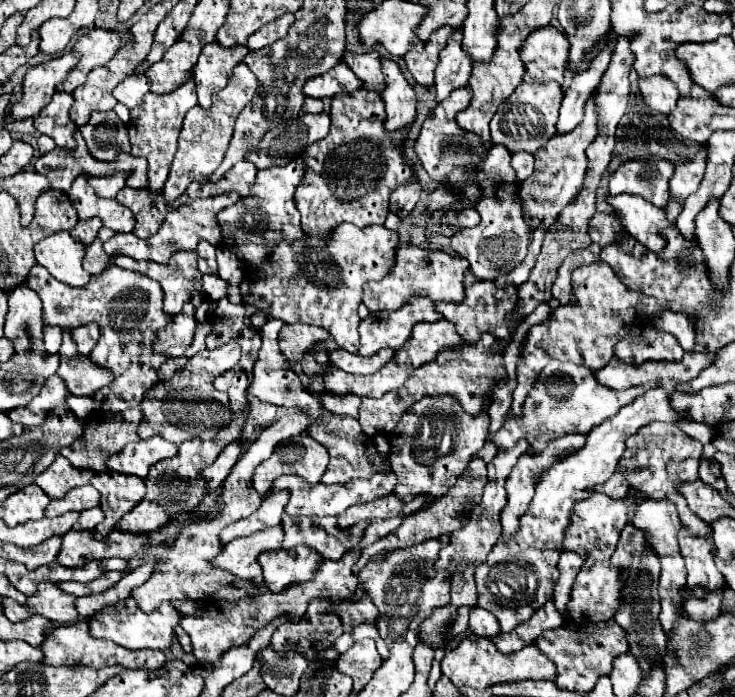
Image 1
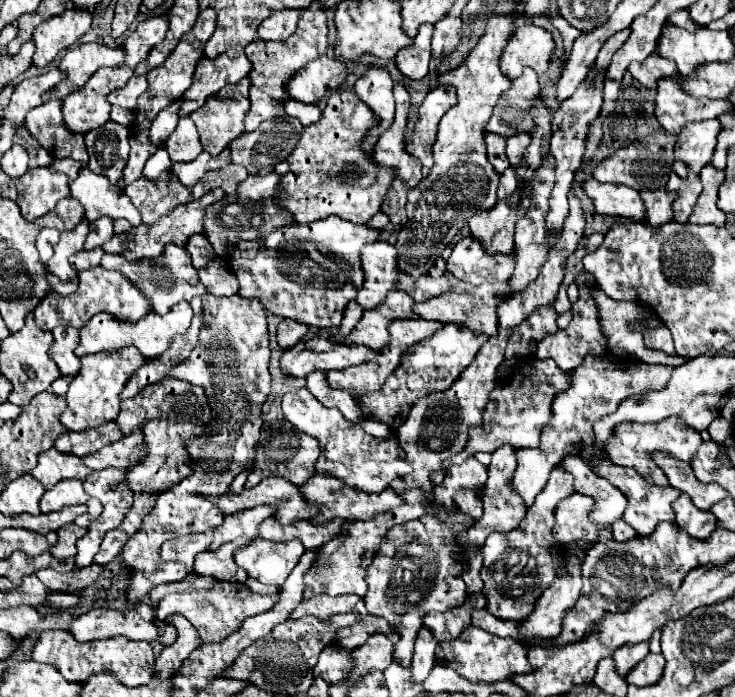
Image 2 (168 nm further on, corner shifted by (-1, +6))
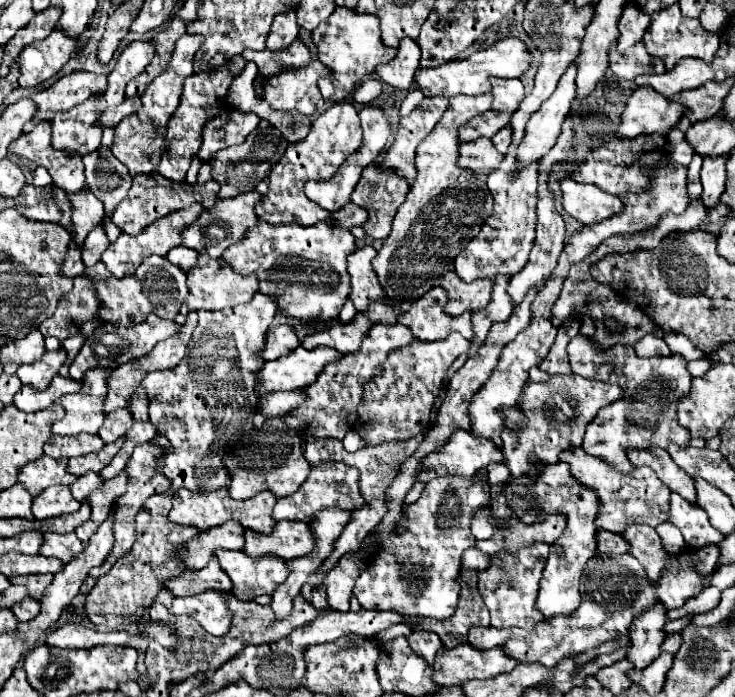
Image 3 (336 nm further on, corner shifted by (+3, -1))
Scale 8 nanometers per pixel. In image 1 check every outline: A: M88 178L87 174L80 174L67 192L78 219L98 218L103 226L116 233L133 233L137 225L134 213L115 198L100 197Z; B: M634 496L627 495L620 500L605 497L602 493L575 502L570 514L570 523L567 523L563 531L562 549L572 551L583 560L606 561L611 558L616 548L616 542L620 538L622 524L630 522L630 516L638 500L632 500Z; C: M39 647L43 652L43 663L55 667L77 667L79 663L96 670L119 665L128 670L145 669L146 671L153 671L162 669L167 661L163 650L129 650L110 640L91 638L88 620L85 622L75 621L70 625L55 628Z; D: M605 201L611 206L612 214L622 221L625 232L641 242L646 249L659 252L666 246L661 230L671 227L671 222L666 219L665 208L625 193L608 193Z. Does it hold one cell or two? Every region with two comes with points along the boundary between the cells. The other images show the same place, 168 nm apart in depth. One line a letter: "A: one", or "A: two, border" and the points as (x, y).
A: one
B: one
C: one
D: one

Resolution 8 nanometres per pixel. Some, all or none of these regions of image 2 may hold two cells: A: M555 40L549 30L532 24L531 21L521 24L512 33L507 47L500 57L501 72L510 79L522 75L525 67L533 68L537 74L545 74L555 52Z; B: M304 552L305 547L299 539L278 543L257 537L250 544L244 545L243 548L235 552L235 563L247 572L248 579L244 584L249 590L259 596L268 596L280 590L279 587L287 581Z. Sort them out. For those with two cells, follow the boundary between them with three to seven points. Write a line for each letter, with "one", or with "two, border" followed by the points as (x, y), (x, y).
A: one
B: two, border (248, 577), (254, 577), (263, 583), (274, 584), (278, 588)

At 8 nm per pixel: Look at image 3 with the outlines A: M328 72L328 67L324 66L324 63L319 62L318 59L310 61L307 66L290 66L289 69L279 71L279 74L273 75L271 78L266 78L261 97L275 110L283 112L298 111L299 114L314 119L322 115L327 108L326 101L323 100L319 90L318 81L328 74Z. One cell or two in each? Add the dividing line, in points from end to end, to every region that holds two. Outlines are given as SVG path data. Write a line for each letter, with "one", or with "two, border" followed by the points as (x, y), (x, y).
A: one

